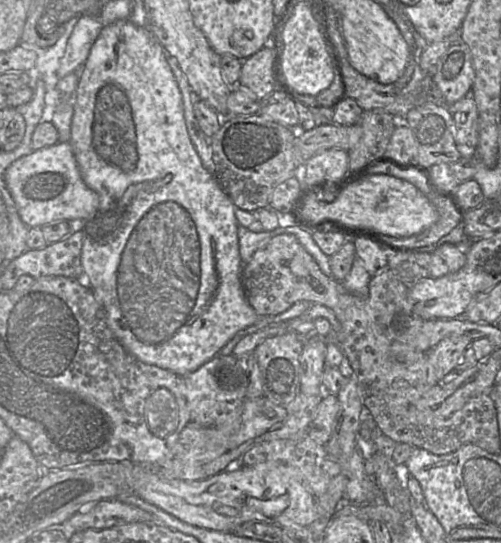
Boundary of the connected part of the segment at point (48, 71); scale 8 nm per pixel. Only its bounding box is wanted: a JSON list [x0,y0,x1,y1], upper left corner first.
[27,17,78,107]

